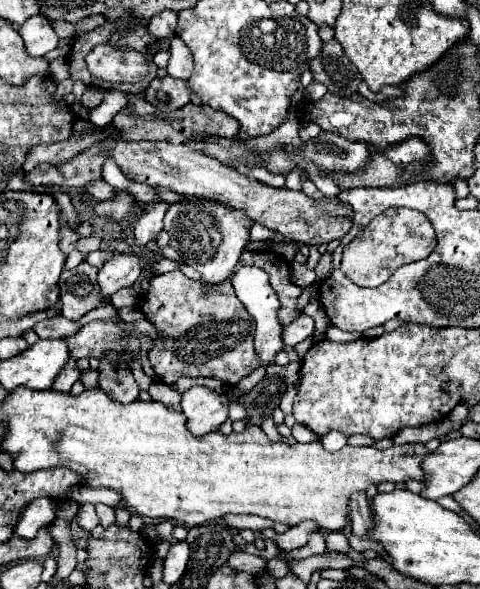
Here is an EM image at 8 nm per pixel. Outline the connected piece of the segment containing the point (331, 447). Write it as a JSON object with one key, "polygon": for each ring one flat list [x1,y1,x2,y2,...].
{"polygon":[[330,432,330,434,322,436,320,442,324,444,324,448,328,452,334,452,334,450,340,450,342,446,346,446,346,436,342,436,340,432]]}

